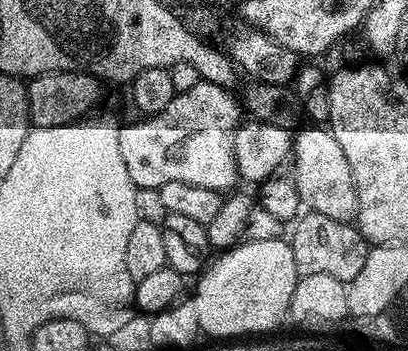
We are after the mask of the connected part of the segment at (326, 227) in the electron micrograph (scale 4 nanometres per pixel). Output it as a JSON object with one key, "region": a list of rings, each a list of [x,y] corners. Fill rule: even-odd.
{"region":[[[306,212],[293,223],[292,229],[288,241],[299,275],[327,275],[347,283],[362,271],[364,260],[368,260],[371,243],[358,231],[354,222],[331,220],[329,216]]]}

